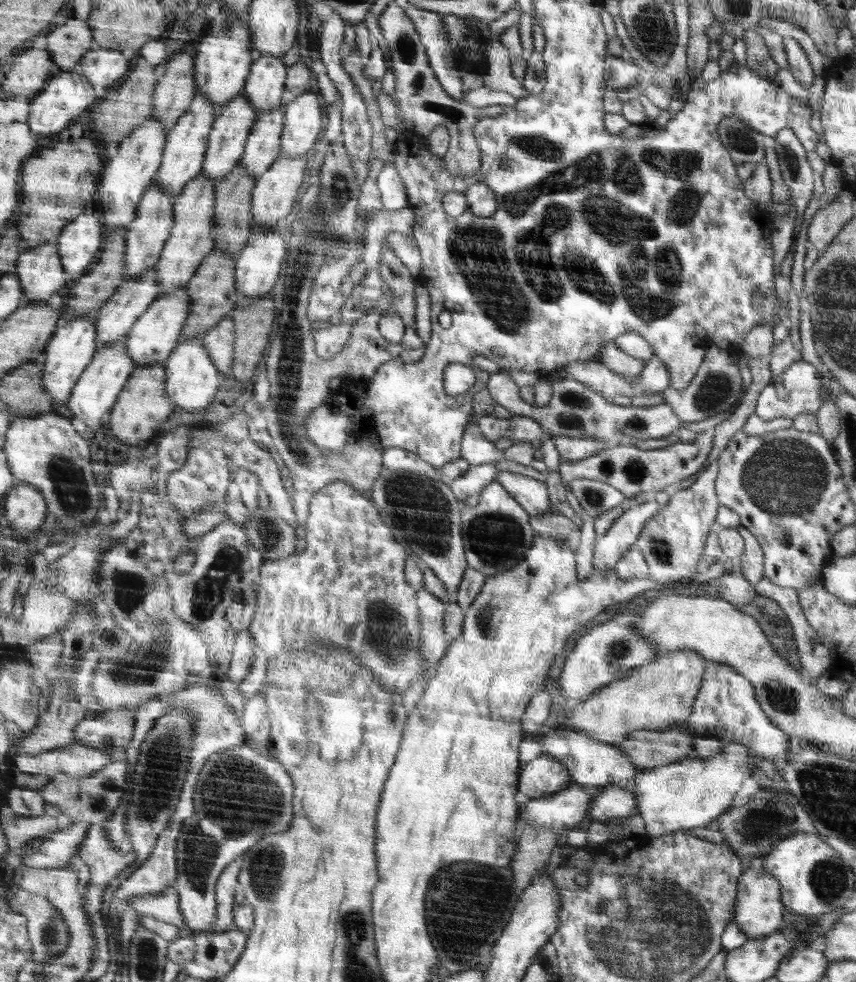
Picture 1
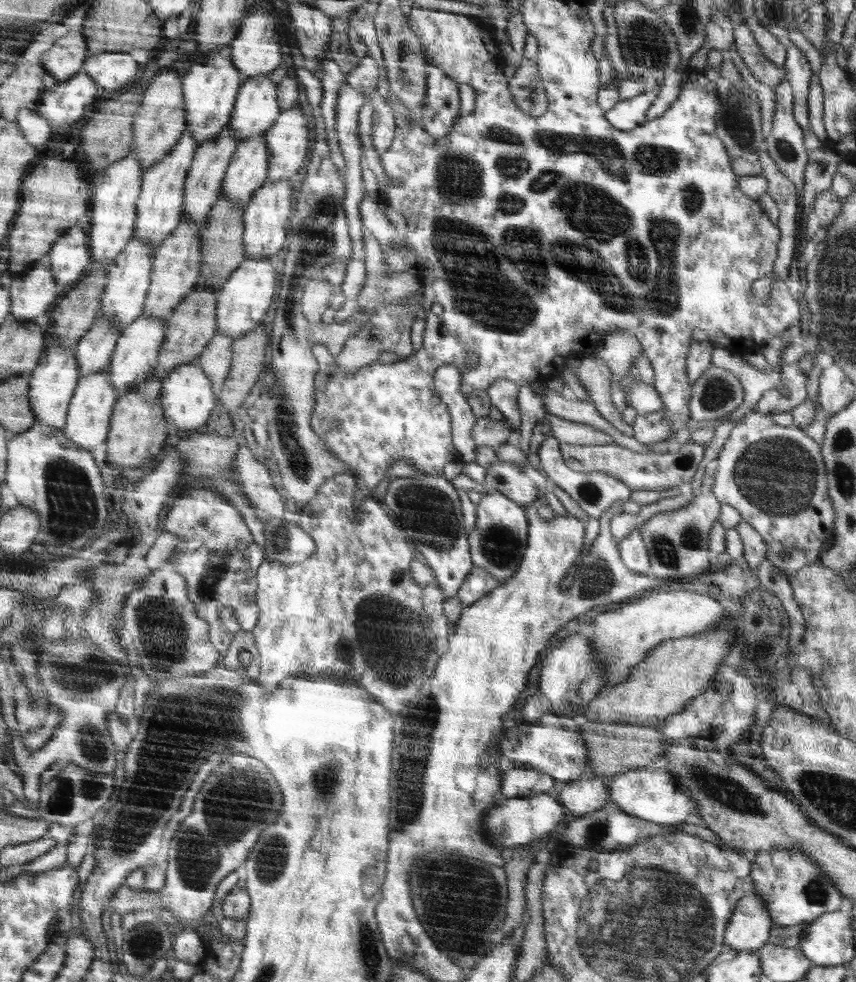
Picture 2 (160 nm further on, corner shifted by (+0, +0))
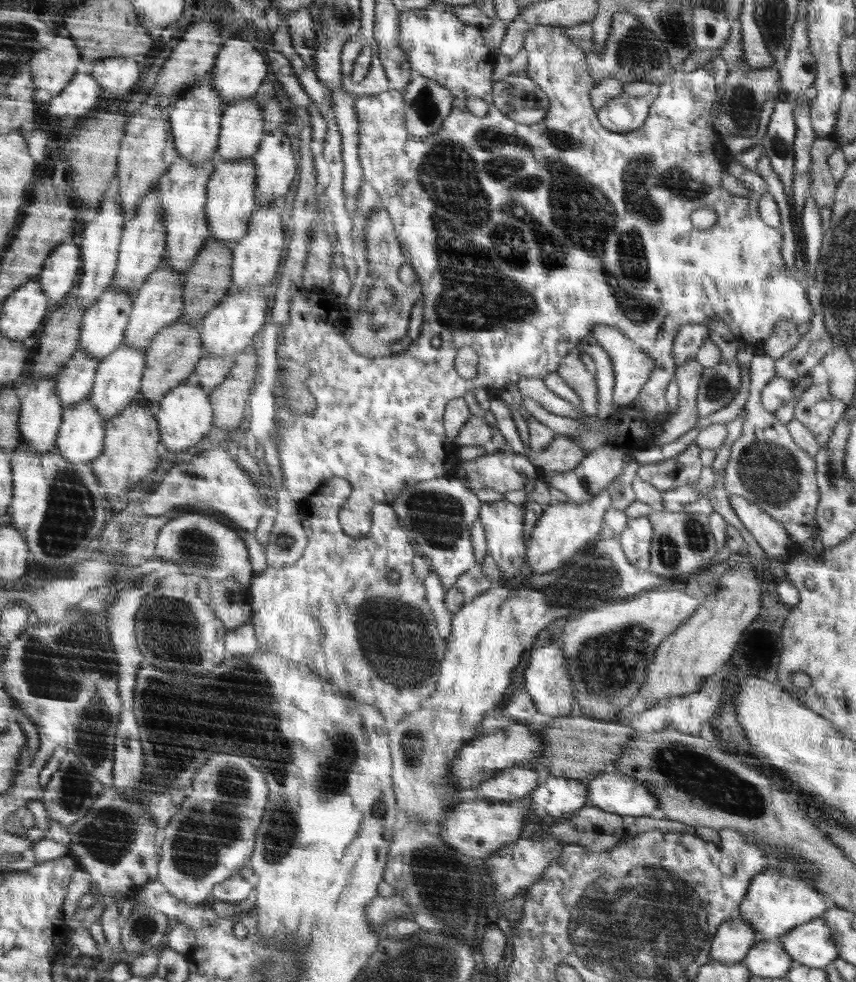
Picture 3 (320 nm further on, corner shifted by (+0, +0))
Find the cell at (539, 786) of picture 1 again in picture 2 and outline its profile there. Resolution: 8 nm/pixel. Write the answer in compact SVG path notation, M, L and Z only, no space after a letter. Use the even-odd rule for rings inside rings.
M509 767L504 773L500 794L506 799L531 797L538 793L553 792L557 784L555 777L539 769Z

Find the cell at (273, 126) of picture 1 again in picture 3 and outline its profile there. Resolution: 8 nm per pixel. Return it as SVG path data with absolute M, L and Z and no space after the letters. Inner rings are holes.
M253 156L240 160L215 164L216 176L212 176L212 200L208 200L208 216L212 216L212 239L226 244L234 250L235 245L247 235L251 216L258 209L256 203L256 161Z

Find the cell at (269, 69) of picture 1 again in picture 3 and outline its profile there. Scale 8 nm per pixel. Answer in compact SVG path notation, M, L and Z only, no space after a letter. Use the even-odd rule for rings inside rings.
M254 97L227 105L223 112L217 153L224 161L253 156L263 142L263 108Z

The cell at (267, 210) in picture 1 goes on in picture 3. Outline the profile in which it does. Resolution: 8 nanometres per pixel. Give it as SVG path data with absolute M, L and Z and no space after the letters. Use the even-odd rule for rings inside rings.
M273 202L268 208L259 208L251 216L247 235L240 240L233 250L233 282L231 286L236 288L264 288L269 286L276 276L276 270L280 266L280 258L284 252L284 232L280 214L274 208Z

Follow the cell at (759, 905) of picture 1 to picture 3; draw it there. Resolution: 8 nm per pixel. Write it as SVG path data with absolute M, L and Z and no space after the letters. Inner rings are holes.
M739 915L734 916L716 932L711 944L711 960L728 965L742 961L756 942L757 935L752 924L748 924Z

